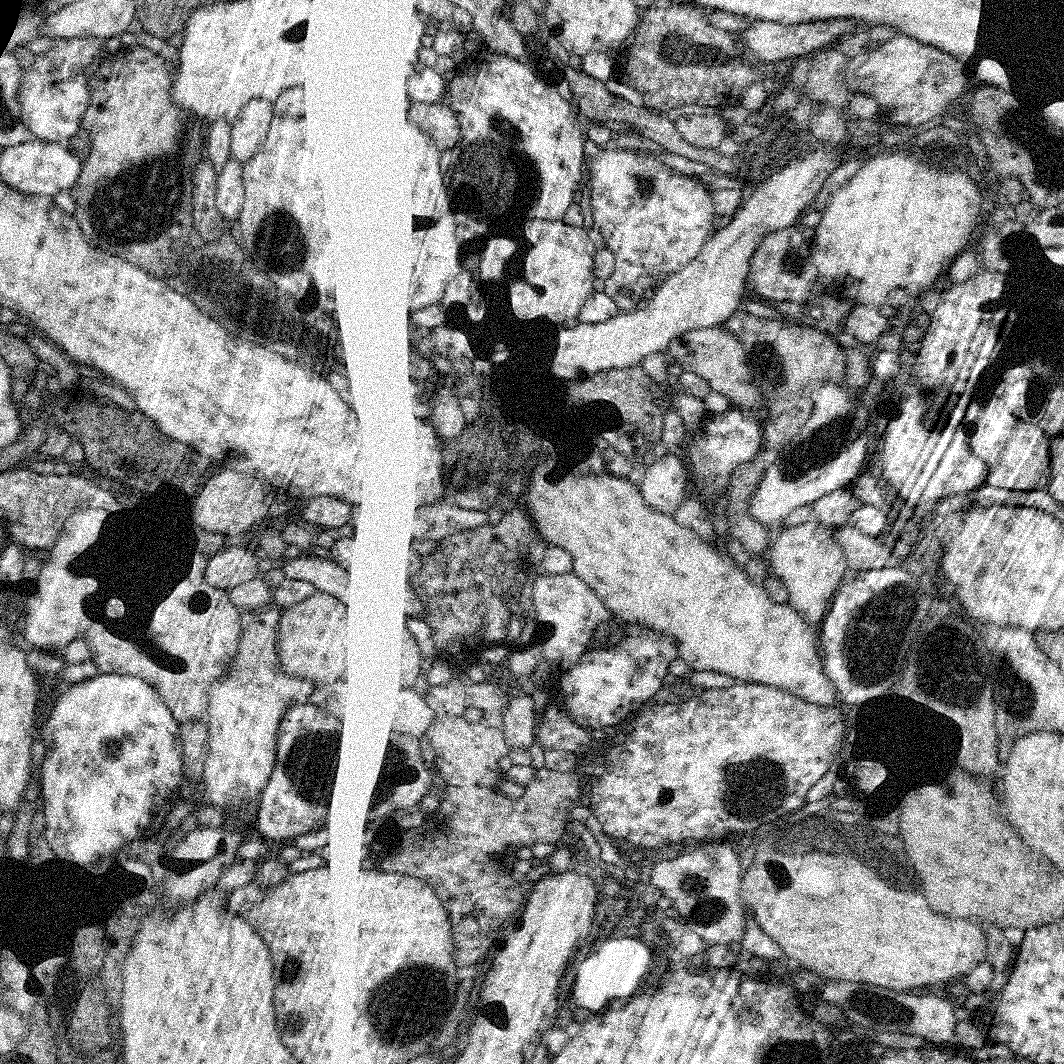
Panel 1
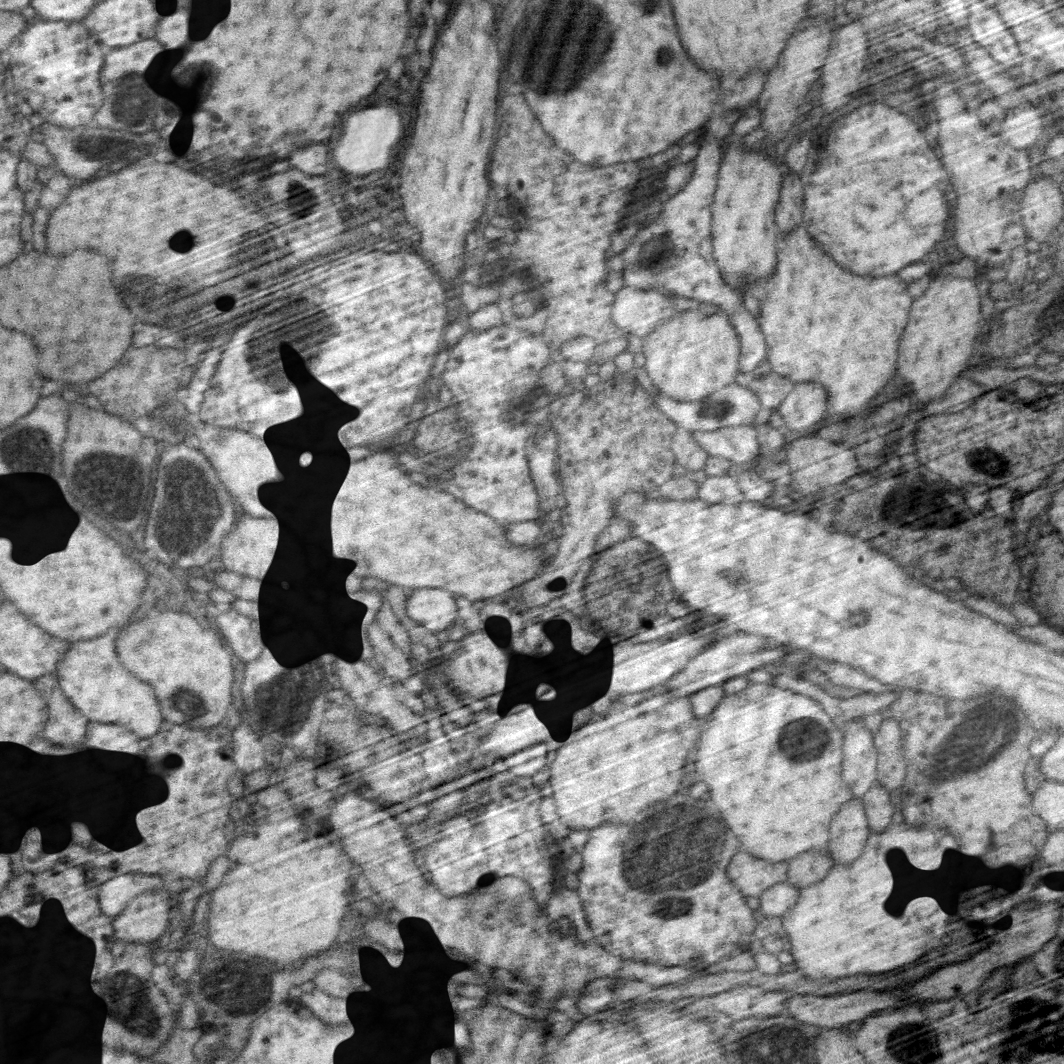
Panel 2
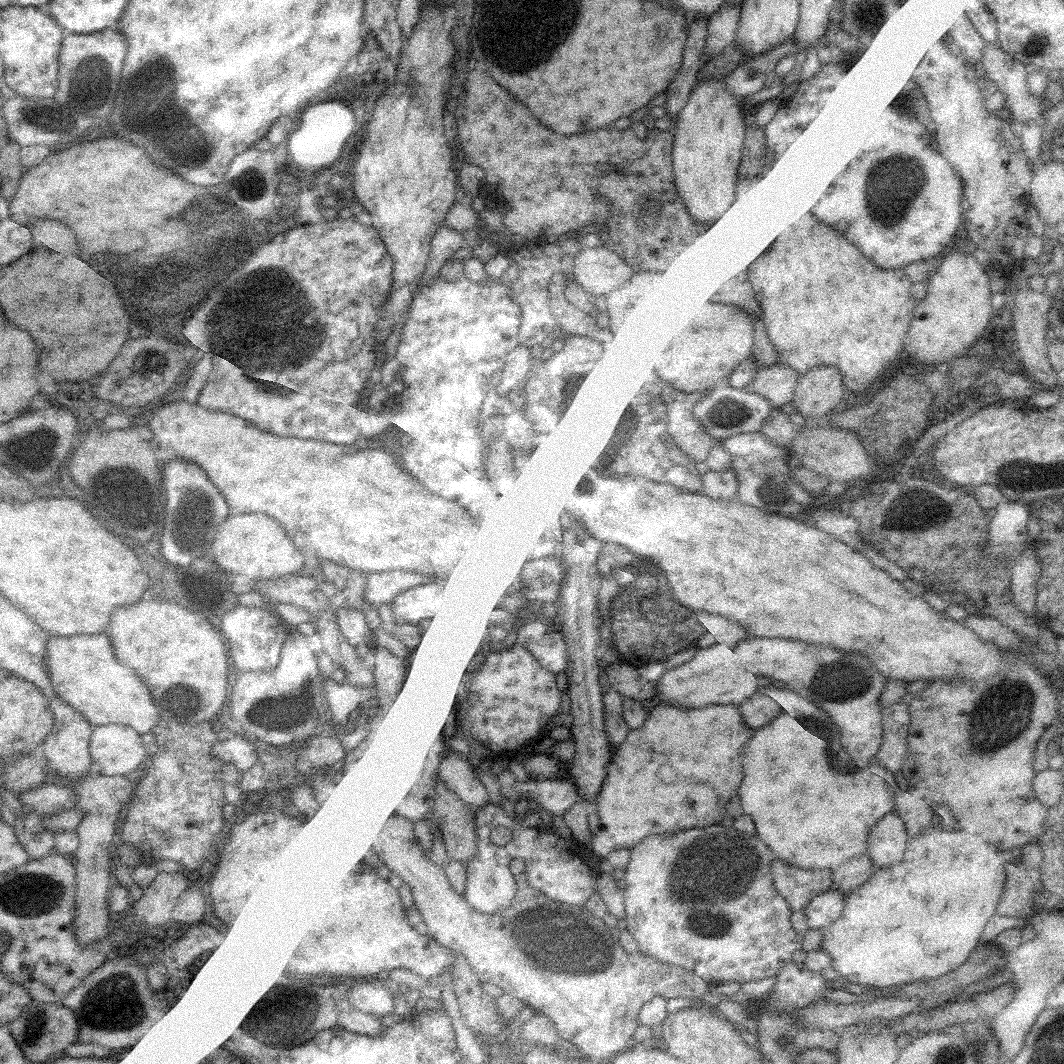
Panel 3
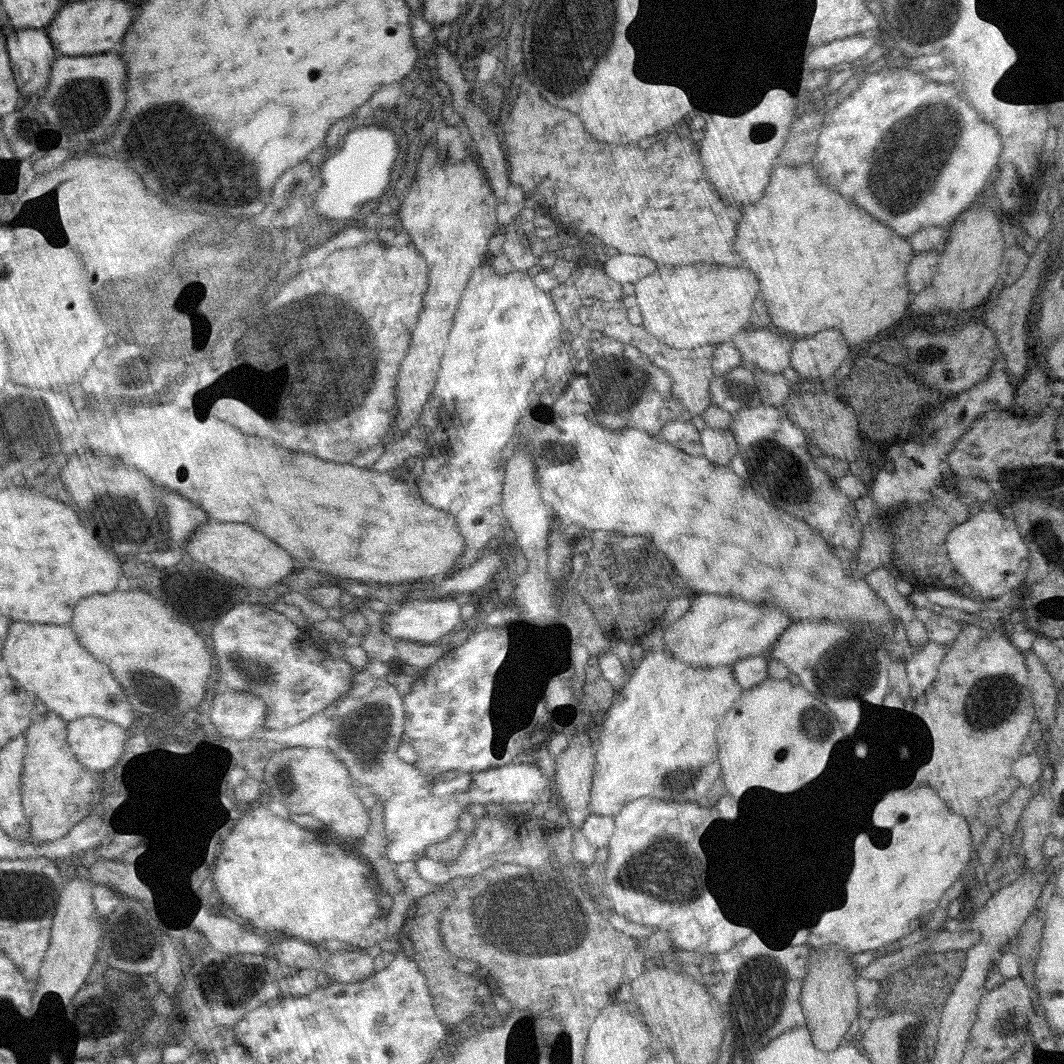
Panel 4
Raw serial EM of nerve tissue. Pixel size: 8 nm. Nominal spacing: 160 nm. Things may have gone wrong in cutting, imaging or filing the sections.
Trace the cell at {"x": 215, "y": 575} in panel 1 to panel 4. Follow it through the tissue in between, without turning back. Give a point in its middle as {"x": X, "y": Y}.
{"x": 814, "y": 360}

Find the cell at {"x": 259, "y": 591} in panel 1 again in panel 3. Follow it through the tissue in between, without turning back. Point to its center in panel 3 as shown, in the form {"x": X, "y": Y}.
{"x": 777, "y": 384}

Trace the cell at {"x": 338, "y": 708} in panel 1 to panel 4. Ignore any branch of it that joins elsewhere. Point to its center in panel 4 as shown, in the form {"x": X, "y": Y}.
{"x": 624, "y": 269}

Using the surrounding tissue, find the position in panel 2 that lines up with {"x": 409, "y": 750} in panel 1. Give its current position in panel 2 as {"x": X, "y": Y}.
{"x": 627, "y": 289}

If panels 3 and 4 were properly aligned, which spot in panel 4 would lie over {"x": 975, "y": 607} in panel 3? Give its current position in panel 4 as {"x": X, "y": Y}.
{"x": 960, "y": 611}

